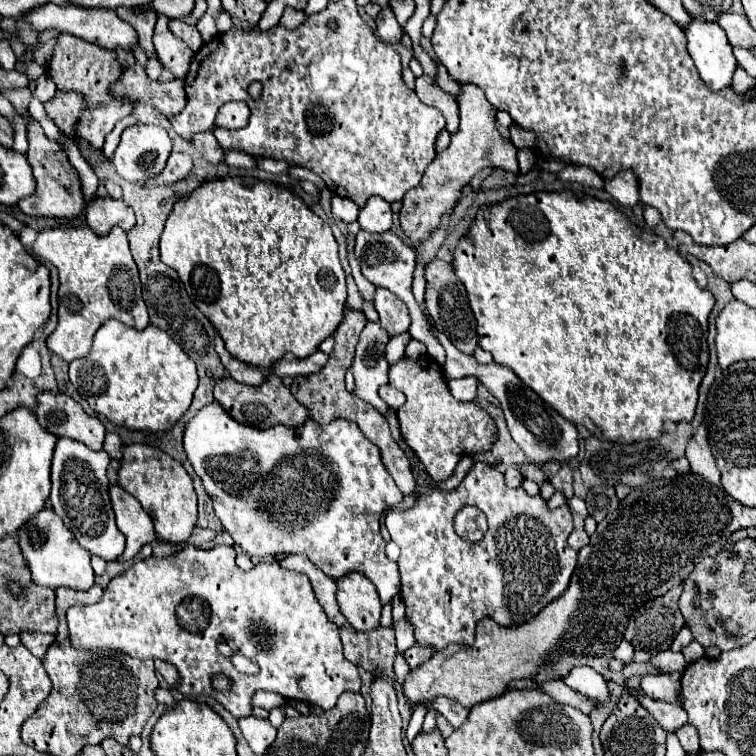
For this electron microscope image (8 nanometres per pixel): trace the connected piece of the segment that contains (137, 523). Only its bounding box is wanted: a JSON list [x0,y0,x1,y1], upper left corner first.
[109,485,157,561]

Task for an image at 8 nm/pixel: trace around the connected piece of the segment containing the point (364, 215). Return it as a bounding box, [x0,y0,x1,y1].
[359,197,391,233]

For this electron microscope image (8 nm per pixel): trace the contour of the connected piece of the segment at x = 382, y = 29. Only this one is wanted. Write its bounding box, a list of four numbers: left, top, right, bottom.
[377,7,403,43]

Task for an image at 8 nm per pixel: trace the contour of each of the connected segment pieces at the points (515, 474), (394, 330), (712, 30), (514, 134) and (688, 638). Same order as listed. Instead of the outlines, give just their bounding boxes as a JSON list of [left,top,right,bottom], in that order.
[[505,463,525,487],[375,287,411,335],[685,17,737,91],[509,125,535,149],[671,627,693,651]]

